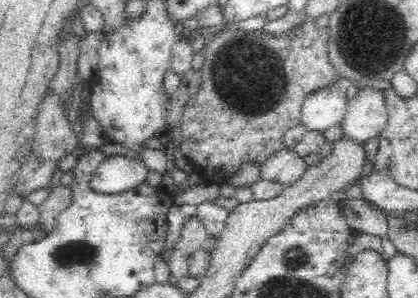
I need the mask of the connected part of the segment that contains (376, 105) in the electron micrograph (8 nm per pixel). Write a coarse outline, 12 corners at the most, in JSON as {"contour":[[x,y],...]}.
{"contour":[[365,84],[348,102],[341,136],[364,144],[388,111],[379,89]]}

